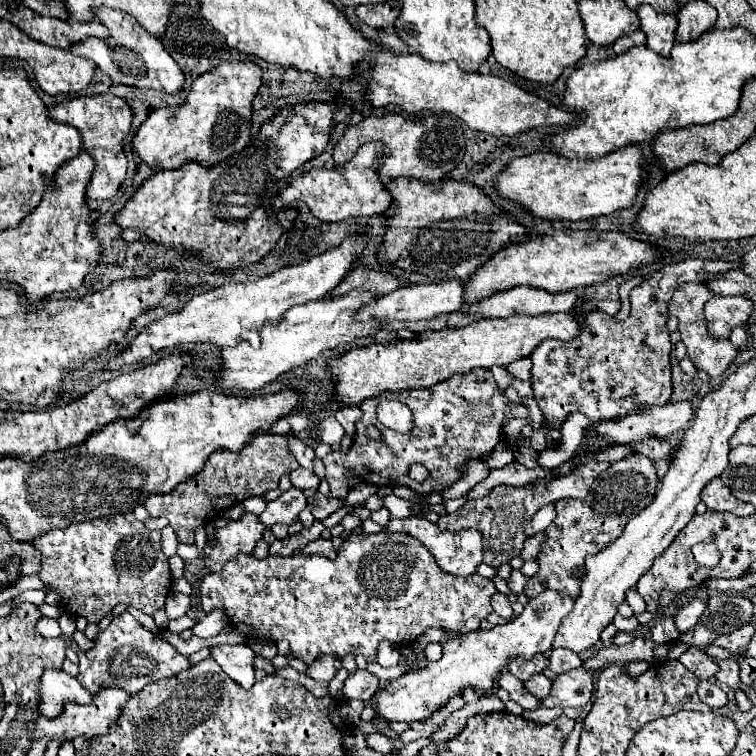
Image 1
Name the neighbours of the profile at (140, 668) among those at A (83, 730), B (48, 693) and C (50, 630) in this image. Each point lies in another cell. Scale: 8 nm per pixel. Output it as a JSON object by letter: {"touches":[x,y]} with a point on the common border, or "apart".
{"A":{"touches":[116,688]},"B":{"touches":[83,686]},"C":"apart"}

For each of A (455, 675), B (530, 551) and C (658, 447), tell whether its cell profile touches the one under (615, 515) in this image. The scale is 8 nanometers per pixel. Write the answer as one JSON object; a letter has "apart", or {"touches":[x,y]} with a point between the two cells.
{"A":{"touches":[556,590]},"B":{"touches":[540,545]},"C":{"touches":[646,456]}}

